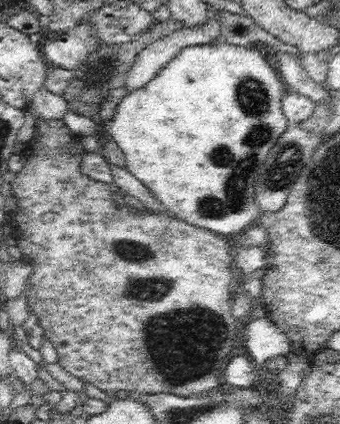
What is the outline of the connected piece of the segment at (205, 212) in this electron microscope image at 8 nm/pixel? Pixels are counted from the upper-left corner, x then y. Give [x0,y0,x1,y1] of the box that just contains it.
[109,39,290,237]

